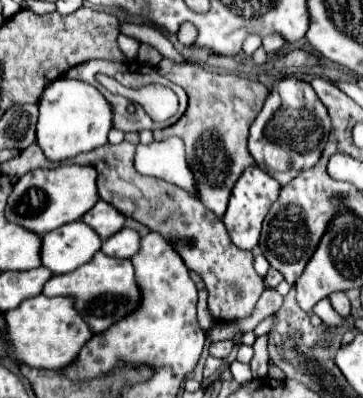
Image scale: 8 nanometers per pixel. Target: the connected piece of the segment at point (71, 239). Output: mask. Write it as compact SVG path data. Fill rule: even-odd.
M81 220L51 230L41 240L41 264L53 274L77 270L101 248L101 238Z

